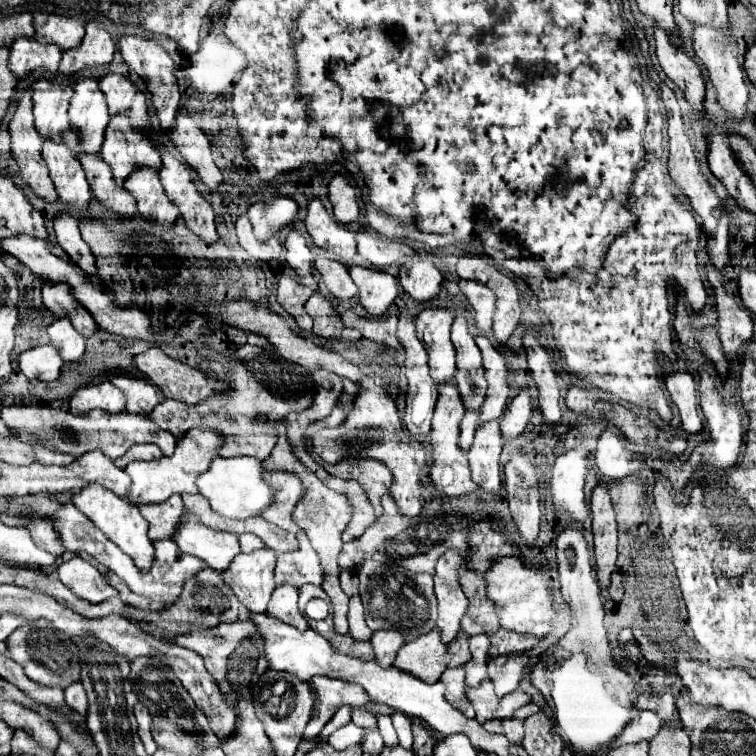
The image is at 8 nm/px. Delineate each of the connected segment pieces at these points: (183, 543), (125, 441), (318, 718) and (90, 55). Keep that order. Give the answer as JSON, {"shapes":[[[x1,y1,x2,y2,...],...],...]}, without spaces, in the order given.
{"shapes":[[[188,517,186,523,180,523,174,541,184,553,200,557,216,571,226,571,230,561,242,551,236,533,212,531,200,525,194,517]],[[90,411,88,415,74,415,74,457,80,457,88,451,94,449,102,449,102,453,106,453,106,457,110,459,118,459,122,457,134,443,154,443,162,449,162,455,168,457,170,453,174,453,176,447,176,439,162,431,152,419,148,419,148,415,132,415,132,413,104,413,104,411]],[[314,677,312,685,316,689,318,699,318,713,312,715,304,737,316,737,320,729,332,719,332,715,342,705,366,705,370,697,366,697,366,691,354,683,348,681,334,681,330,677]],[[92,19,86,25,86,35,82,39,82,45,62,53,60,73,66,77,72,77,80,71,108,65,114,57,114,49,116,47,110,33,104,31,100,21]]]}

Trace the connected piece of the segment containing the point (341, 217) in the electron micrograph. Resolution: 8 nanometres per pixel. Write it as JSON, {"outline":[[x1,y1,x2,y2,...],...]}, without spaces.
{"outline":[[336,175,328,185,328,199,332,203,332,211,338,223,354,223,360,215,356,189,348,183,346,177]]}

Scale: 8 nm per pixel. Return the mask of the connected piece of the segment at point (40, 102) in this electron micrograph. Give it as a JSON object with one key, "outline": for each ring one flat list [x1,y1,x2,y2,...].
{"outline":[[38,79,34,85,34,117,36,129,50,139,62,141,62,133,70,129,70,97,72,87,68,83,58,83,54,79]]}

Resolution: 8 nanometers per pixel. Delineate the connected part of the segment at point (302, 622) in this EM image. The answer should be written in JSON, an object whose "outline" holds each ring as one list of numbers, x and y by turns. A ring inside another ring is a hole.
{"outline":[[282,585,274,589,268,603,268,615,282,623,294,625,300,631,308,629,308,623,298,609,298,591,294,591,294,587,290,585]]}

